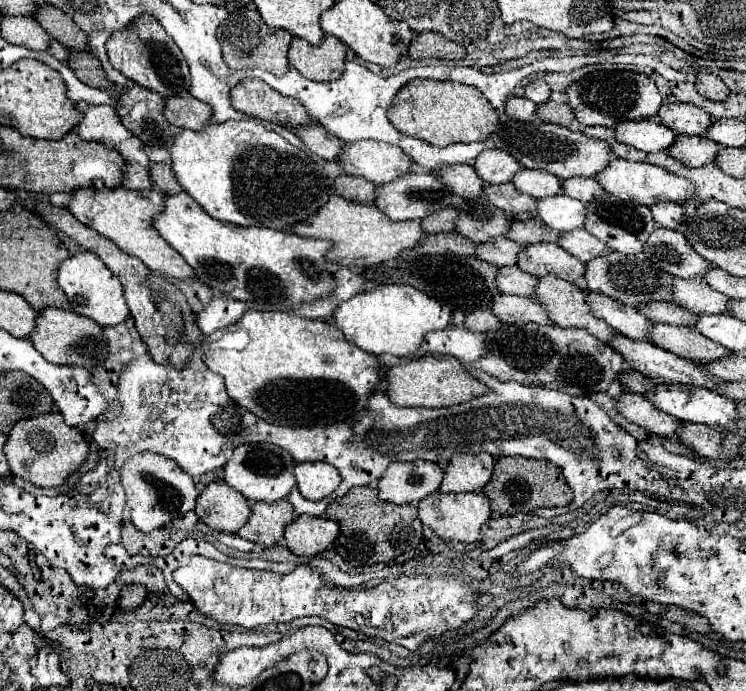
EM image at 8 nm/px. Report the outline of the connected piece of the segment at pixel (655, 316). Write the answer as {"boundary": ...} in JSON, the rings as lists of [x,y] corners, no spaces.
{"boundary":[[[650,302],[650,304],[642,304],[642,308],[638,310],[652,322],[664,322],[664,324],[676,324],[676,326],[694,324],[694,314],[686,312],[686,308],[674,302]]]}

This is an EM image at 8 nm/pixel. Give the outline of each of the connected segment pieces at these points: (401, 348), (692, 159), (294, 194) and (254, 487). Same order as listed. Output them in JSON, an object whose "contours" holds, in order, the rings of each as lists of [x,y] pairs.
{"contours":[[[[384,284],[340,302],[334,310],[334,324],[358,348],[370,354],[414,356],[426,332],[450,326],[450,310],[406,284]]],[[[678,136],[678,144],[674,144],[674,148],[668,148],[670,156],[680,160],[684,166],[692,168],[692,166],[702,166],[708,164],[716,152],[720,150],[720,144],[708,140],[706,136]]],[[[230,120],[222,124],[206,124],[202,130],[186,130],[174,138],[170,148],[172,172],[182,186],[212,218],[240,226],[266,226],[274,230],[288,230],[292,224],[302,222],[314,214],[332,194],[330,180],[304,148],[288,144],[280,134],[266,130],[256,120]]],[[[244,444],[234,450],[230,462],[224,466],[224,482],[230,488],[238,490],[250,502],[276,502],[286,498],[290,490],[296,486],[294,464],[296,462],[290,456],[290,452],[274,444]]]]}

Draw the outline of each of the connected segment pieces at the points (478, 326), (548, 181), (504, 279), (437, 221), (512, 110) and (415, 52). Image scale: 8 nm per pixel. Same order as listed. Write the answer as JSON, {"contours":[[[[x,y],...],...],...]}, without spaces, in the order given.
{"contours":[[[[474,310],[464,318],[464,328],[474,332],[486,332],[500,328],[500,320],[490,310]]],[[[522,168],[522,172],[518,172],[518,176],[514,176],[512,184],[514,184],[514,188],[518,188],[518,192],[530,194],[532,198],[544,198],[544,196],[554,196],[554,194],[562,192],[562,188],[560,188],[562,180],[558,180],[550,172],[540,172],[540,170]]],[[[516,264],[498,268],[496,276],[496,286],[502,294],[516,294],[516,296],[532,296],[534,294],[534,284],[536,278],[522,272]]],[[[442,208],[422,220],[422,230],[426,234],[438,234],[438,232],[450,232],[454,228],[454,222],[458,218],[458,212],[454,208]]],[[[512,96],[510,100],[506,100],[506,108],[504,112],[514,118],[514,120],[534,120],[534,112],[536,112],[536,104],[528,98],[520,98],[520,96]]],[[[436,32],[416,34],[408,48],[408,56],[412,58],[464,58],[464,54],[466,50],[460,44]]]]}

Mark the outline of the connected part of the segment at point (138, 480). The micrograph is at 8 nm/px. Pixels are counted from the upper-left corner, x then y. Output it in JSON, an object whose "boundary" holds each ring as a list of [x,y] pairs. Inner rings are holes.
{"boundary":[[[138,452],[130,456],[130,460],[126,460],[126,464],[120,468],[120,480],[126,492],[130,520],[140,532],[152,532],[184,516],[194,508],[198,498],[194,480],[186,472],[182,472],[174,460],[154,452]]]}

